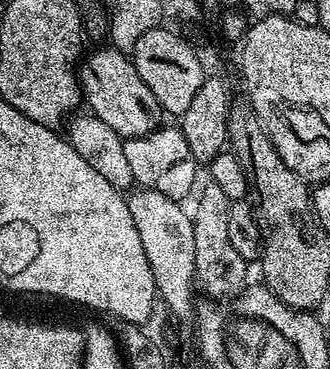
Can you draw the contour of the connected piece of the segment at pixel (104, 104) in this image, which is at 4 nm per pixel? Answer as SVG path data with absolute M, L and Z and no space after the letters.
M112 47L97 49L79 65L81 95L88 112L107 123L121 138L142 137L162 128L163 110L160 103L147 91L147 83L139 79L128 52Z

